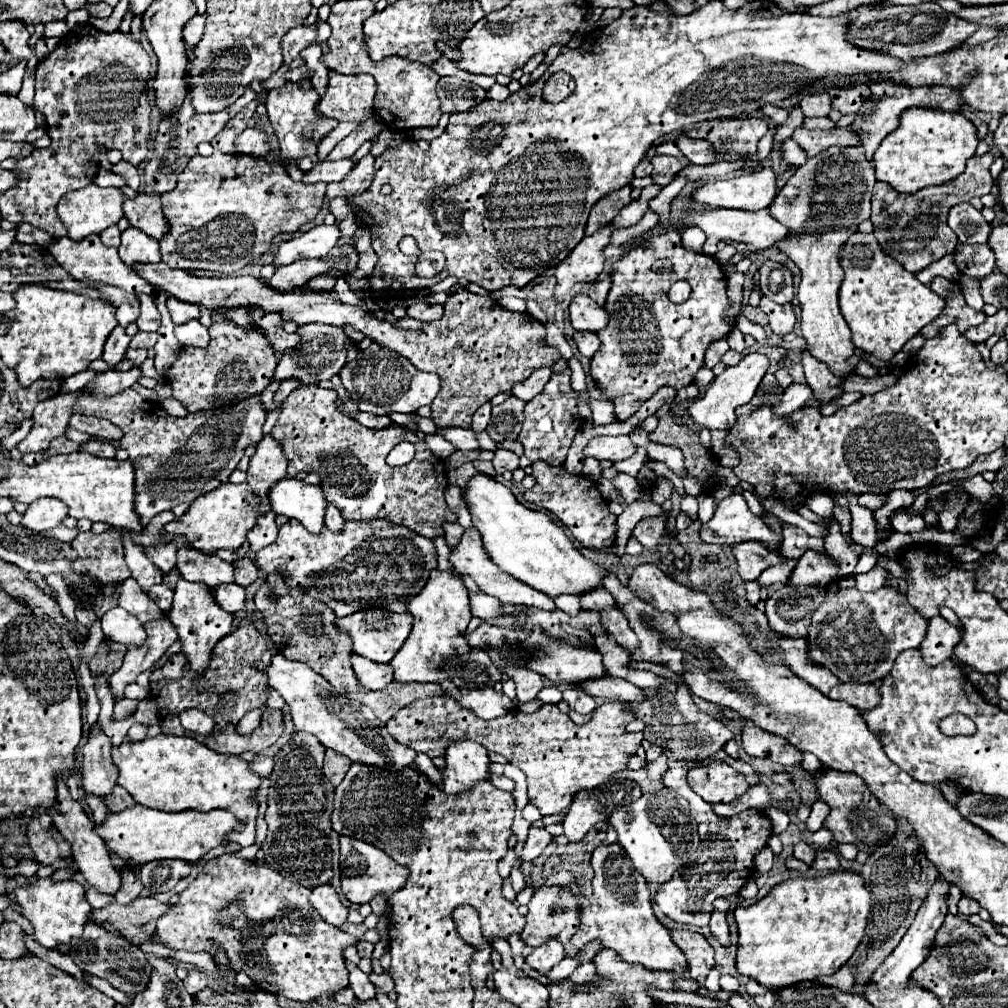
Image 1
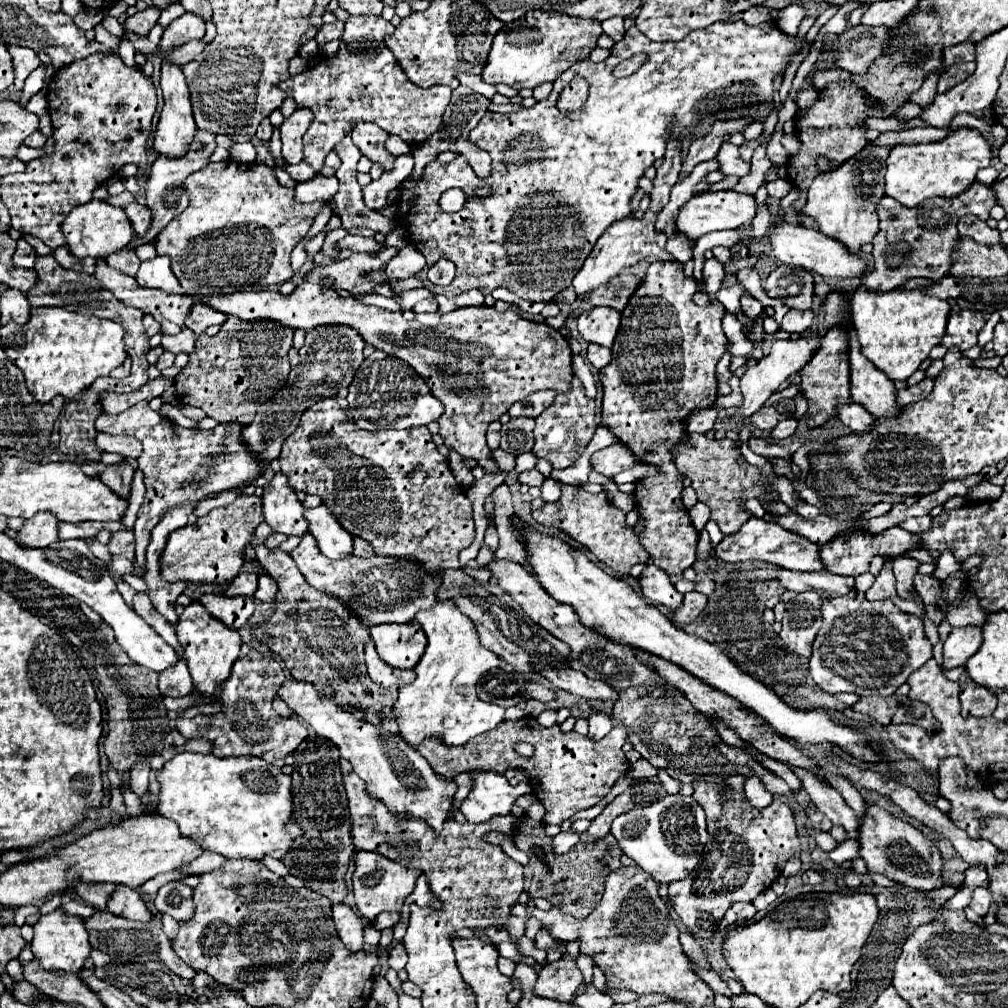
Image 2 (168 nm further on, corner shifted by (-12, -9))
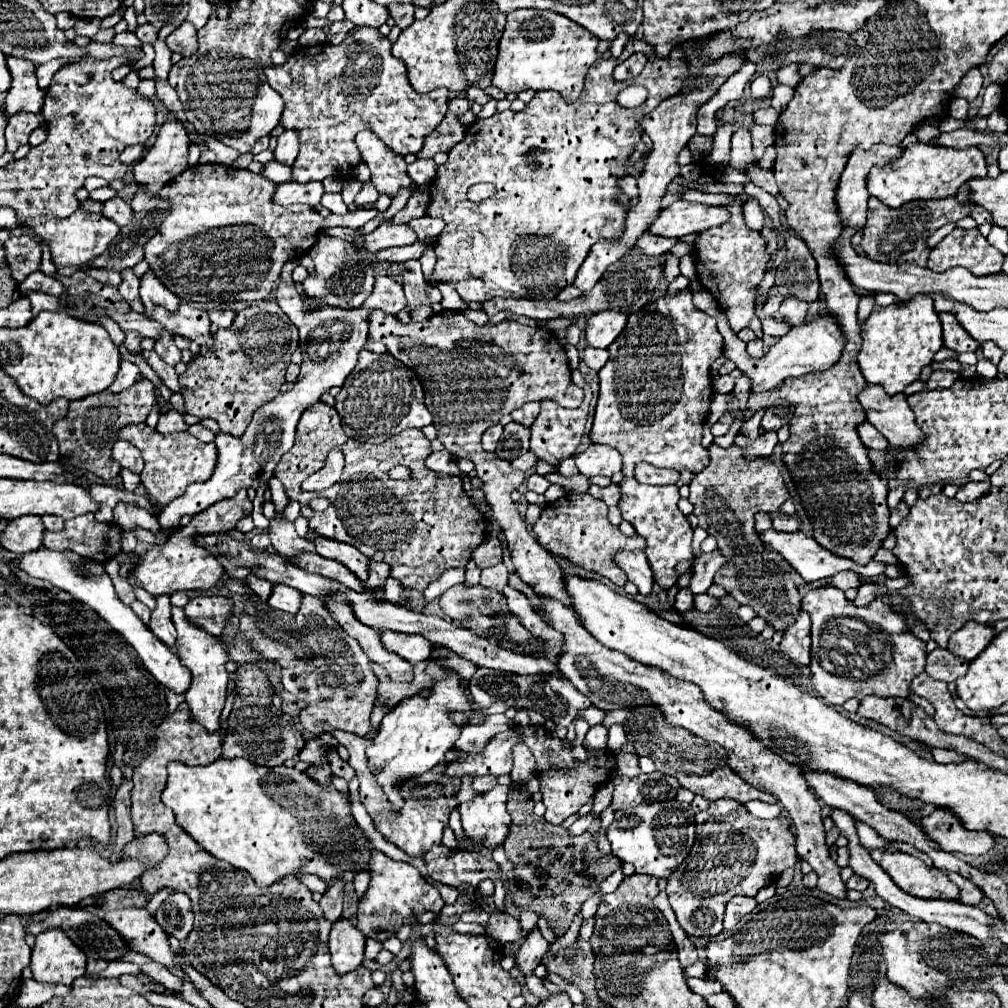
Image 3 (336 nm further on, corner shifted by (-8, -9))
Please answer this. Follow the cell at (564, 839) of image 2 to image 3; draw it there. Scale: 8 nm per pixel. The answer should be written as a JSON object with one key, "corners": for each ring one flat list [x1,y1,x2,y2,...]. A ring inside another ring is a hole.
{"corners":[[589,812,589,814,585,814,585,816,581,816,573,826,569,826,569,832,573,834,573,836,577,836,577,834,583,834,591,824,593,824,593,820,595,820,597,816,593,814,593,812]]}

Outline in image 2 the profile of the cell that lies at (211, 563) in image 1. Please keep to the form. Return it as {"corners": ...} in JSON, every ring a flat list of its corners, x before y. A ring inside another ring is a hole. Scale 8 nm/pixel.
{"corners":[[241,572,235,580,223,586,225,596,253,596,257,588,257,574,253,572]]}

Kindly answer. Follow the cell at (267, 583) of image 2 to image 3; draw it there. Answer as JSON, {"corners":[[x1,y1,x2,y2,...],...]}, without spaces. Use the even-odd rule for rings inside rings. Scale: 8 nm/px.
{"corners":[[277,584,273,588,273,594,271,598,267,600,267,604,275,610,283,610,283,612,289,612,295,616,295,612,301,608,301,592,297,592,295,588,289,588,289,586,283,586,283,584]]}

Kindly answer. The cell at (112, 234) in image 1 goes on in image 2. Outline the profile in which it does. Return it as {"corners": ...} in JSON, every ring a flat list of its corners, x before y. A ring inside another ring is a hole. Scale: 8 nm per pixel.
{"corners":[[125,246,125,248,117,250,115,254,107,256,107,262,109,262,109,266,113,266,113,268,117,268,117,270,135,276,141,260,137,258,137,254,135,254,133,250,129,250,129,246]]}

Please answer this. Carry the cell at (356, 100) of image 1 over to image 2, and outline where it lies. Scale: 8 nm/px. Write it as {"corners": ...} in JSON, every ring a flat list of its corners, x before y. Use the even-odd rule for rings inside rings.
{"corners":[[361,122,353,126,353,144,361,150,363,156,367,156,373,162,379,162,385,170,393,168,393,156,385,150,385,140,389,138,389,134,379,128,373,122]]}

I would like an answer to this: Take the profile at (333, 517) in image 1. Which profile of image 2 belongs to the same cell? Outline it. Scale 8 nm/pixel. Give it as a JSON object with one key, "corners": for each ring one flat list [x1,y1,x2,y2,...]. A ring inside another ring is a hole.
{"corners":[[353,536,353,554,355,556,373,556,375,552,373,552,373,548,367,540,363,540,359,536]]}

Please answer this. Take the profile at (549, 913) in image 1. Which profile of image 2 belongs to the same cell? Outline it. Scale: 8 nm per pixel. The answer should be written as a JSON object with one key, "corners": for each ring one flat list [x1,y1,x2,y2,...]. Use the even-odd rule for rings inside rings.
{"corners":[[541,928,541,930,537,932,537,936,535,936,535,946,541,948,541,950,559,950,559,952,565,952,565,950,567,950,567,942,553,938,547,928]]}

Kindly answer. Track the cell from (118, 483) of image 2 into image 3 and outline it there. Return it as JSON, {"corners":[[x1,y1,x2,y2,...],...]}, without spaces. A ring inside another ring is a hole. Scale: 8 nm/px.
{"corners":[[117,504,117,508,113,510,113,522,119,524,123,530,145,528,153,534,157,534,161,530,157,518,135,504]]}

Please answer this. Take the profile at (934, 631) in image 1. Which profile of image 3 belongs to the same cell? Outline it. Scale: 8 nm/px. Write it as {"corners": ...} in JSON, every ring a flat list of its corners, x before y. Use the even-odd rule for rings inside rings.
{"corners":[[969,622,969,624,963,624,957,632,953,632,949,640,949,650,955,656,961,656,967,662,971,662,985,650,985,646,989,646,993,636,995,636,993,626]]}

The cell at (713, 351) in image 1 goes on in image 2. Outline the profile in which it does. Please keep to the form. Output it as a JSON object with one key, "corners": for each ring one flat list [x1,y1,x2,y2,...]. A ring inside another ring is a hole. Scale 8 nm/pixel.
{"corners":[[725,352,723,358,721,358,719,364,717,364,717,380,719,380,719,382,727,382,727,380,729,380,729,376,731,376,731,372,729,372,729,362,731,362,731,354]]}

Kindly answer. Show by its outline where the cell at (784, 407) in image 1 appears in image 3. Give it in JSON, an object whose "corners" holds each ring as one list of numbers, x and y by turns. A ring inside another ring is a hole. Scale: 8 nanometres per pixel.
{"corners":[[763,432,759,438,751,440,745,436,737,436,735,444,741,448,741,456,747,460,755,460,755,458,769,458,773,454,773,448,777,446,777,434,775,432]]}

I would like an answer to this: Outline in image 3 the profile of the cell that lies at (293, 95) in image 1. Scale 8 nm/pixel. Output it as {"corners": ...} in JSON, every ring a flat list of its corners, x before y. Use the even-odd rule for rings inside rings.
{"corners":[[285,130,277,138,277,148,275,148,275,160,287,166,293,166,295,158,299,152,299,132,297,130]]}

